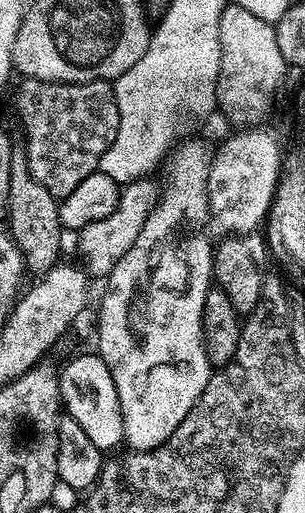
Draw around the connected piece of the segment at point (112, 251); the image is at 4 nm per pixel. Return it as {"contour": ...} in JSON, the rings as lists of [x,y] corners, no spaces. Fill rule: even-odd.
{"contour":[[[147,176],[125,185],[121,189],[120,202],[116,210],[110,216],[106,216],[106,220],[92,222],[79,231],[81,258],[79,261],[93,279],[103,279],[107,276],[114,268],[114,264],[118,264],[118,260],[122,260],[122,256],[130,252],[134,240],[138,240],[138,232],[142,232],[142,224],[146,224],[148,214],[156,206],[158,197],[157,183],[154,184],[151,180],[152,178]]]}

